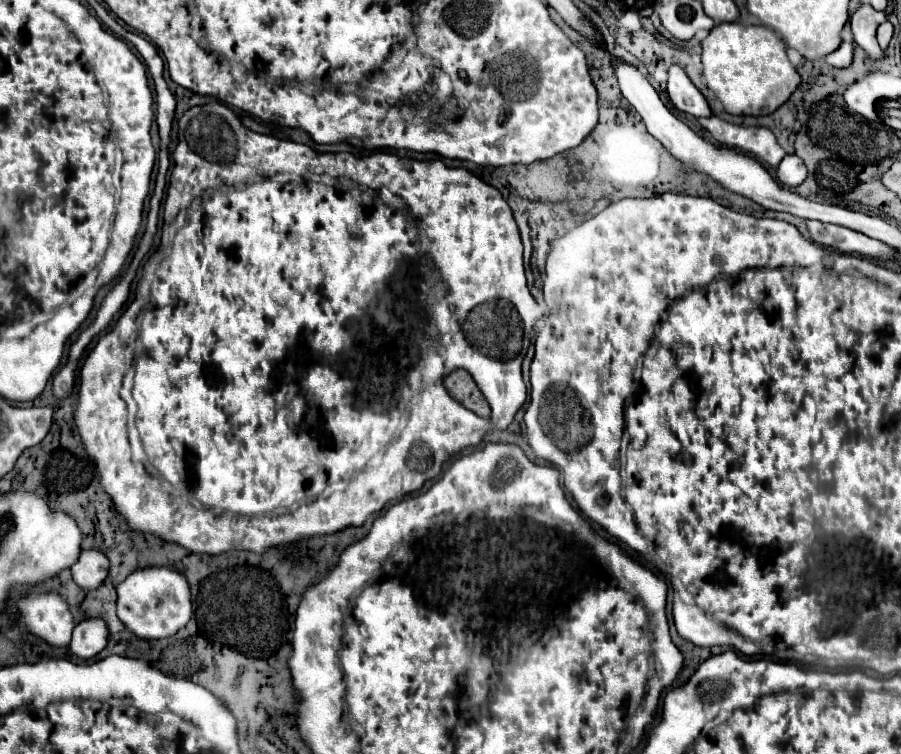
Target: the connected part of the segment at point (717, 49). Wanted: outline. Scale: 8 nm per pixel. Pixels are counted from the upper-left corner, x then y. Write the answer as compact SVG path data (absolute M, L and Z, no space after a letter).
M740 22L718 24L702 42L704 78L728 114L764 116L772 114L800 86L800 76L790 64L787 45L766 26L744 26Z

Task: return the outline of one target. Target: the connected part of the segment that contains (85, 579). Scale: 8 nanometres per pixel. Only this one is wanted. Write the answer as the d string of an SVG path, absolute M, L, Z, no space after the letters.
M82 550L78 562L70 570L72 580L82 590L96 590L108 576L108 558L98 550Z

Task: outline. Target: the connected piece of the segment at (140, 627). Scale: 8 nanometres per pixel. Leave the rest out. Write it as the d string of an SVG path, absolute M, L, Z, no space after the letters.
M144 568L132 572L118 584L118 618L124 626L144 640L158 640L176 634L192 616L190 588L180 572L170 568Z

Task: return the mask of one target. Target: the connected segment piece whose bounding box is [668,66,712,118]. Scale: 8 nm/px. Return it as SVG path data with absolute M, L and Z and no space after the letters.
M680 66L670 68L670 78L668 78L668 96L670 102L686 114L692 114L696 118L708 118L712 116L710 106L706 98L700 94L700 90L690 82L686 72Z

